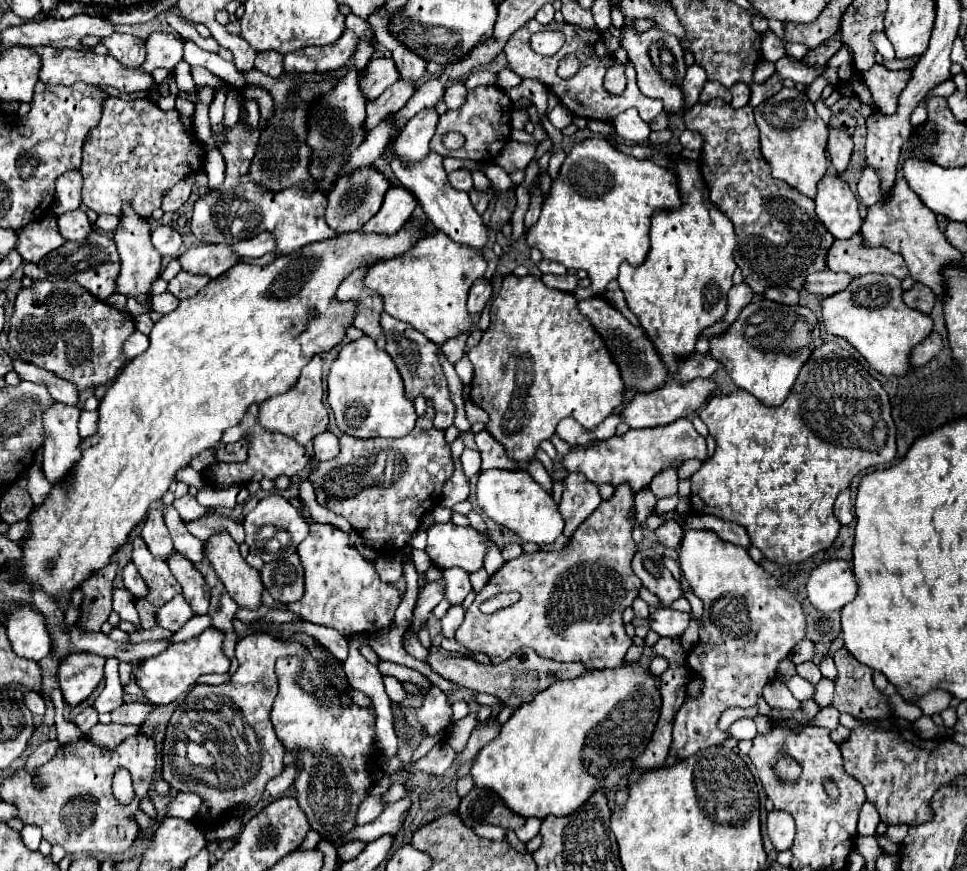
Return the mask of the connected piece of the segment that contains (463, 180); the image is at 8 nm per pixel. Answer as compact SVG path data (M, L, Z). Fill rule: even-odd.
M458 169L458 171L450 173L448 179L450 179L450 183L452 183L454 189L462 189L462 191L466 191L466 193L470 193L472 187L474 187L472 177L470 177L470 171L466 171L466 169Z

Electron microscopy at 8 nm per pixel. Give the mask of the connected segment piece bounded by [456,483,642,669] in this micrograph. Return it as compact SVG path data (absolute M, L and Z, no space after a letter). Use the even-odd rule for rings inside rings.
M620 483L614 495L600 503L600 507L576 529L570 543L562 551L536 551L522 553L516 559L506 561L496 575L490 577L488 585L476 595L474 603L466 611L462 627L456 631L456 641L468 647L472 653L486 653L492 663L506 661L520 647L532 647L538 655L556 659L556 661L580 661L592 669L620 667L624 655L632 645L632 639L626 635L622 611L634 603L642 587L640 579L632 571L632 557L636 545L632 541L632 529L636 523L634 491L628 483ZM500 593L520 593L520 601L510 607L498 609L494 615L484 615L478 605L500 595Z

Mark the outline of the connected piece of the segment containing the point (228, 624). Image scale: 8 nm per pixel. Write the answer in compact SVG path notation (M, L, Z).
M204 559L202 563L194 563L196 569L200 569L200 573L204 575L212 597L210 597L210 609L208 615L212 617L212 627L220 629L224 633L224 643L222 643L222 653L232 659L234 657L234 645L238 641L238 633L234 631L232 619L238 611L238 605L234 603L234 599L228 595L228 591L224 591L220 579L216 579L216 573L212 571L208 559Z

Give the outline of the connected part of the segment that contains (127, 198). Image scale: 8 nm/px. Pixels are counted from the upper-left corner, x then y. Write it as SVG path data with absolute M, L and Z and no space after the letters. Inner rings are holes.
M106 97L102 103L102 119L90 131L88 141L84 143L84 155L80 173L84 177L82 187L82 203L96 211L98 215L110 213L120 215L122 207L128 203L140 217L150 217L154 209L162 207L164 195L182 179L198 173L204 167L204 145L196 139L194 129L186 127L180 121L178 109L164 111L150 99L132 99L124 101L118 97Z

